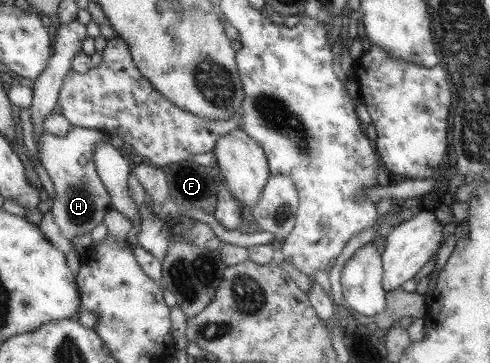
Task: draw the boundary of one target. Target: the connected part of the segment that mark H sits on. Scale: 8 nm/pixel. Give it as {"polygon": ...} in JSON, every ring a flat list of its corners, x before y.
{"polygon":[[75,126,71,128,67,137,59,137,47,131,41,140,40,160,57,192,52,209,55,223,70,242,79,244,80,237,90,234,98,223,102,223,110,207,110,197,106,193,107,189,102,184,101,177,98,176,93,159,95,145,106,141,110,141,110,137,106,134]]}

